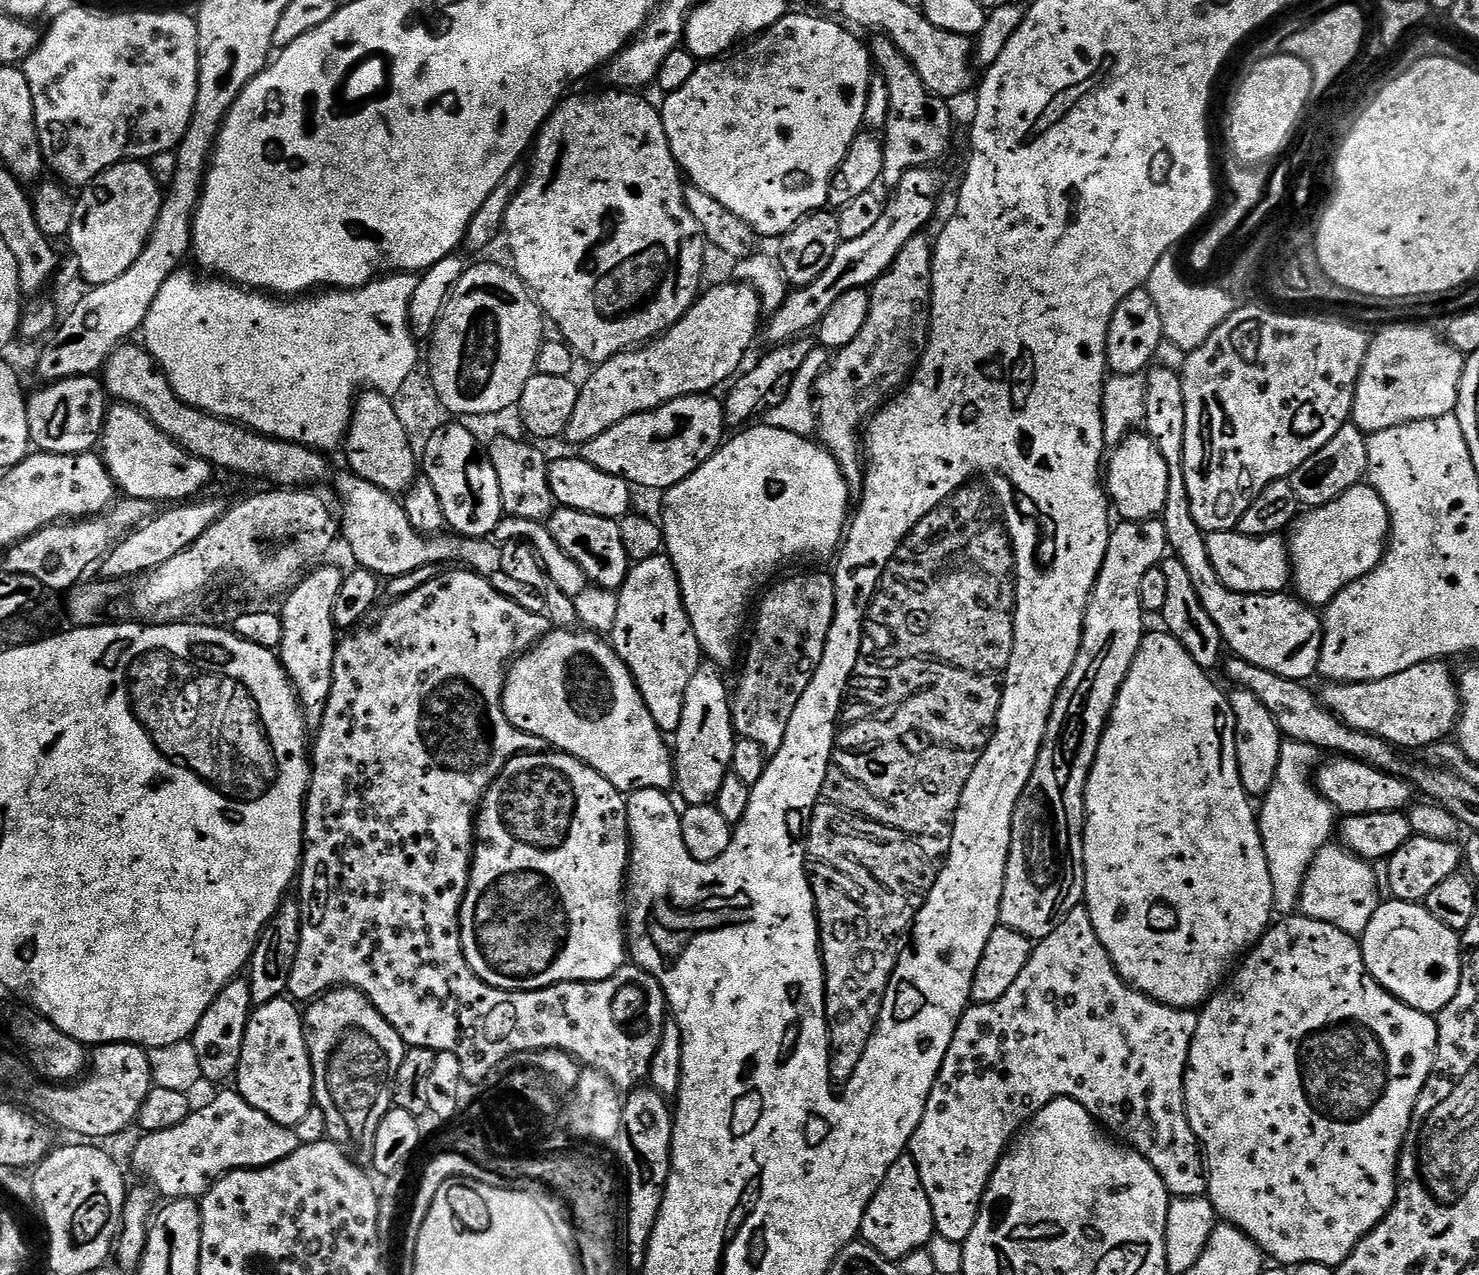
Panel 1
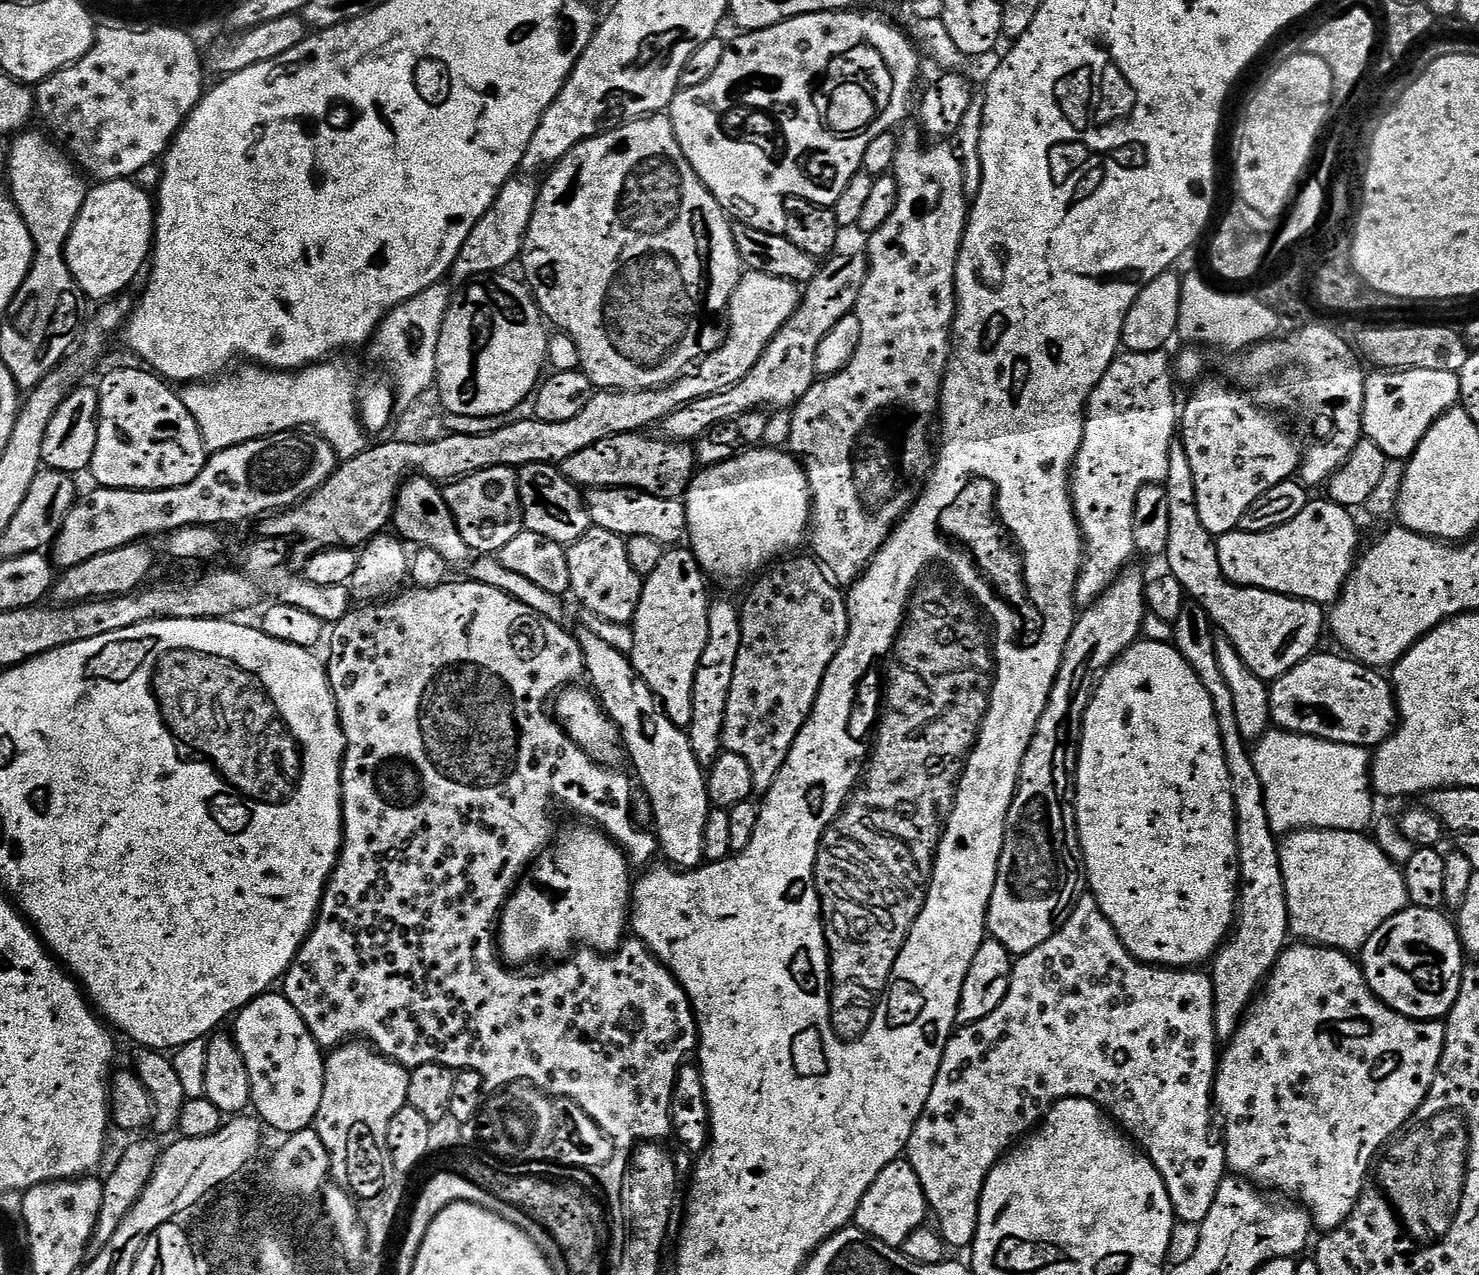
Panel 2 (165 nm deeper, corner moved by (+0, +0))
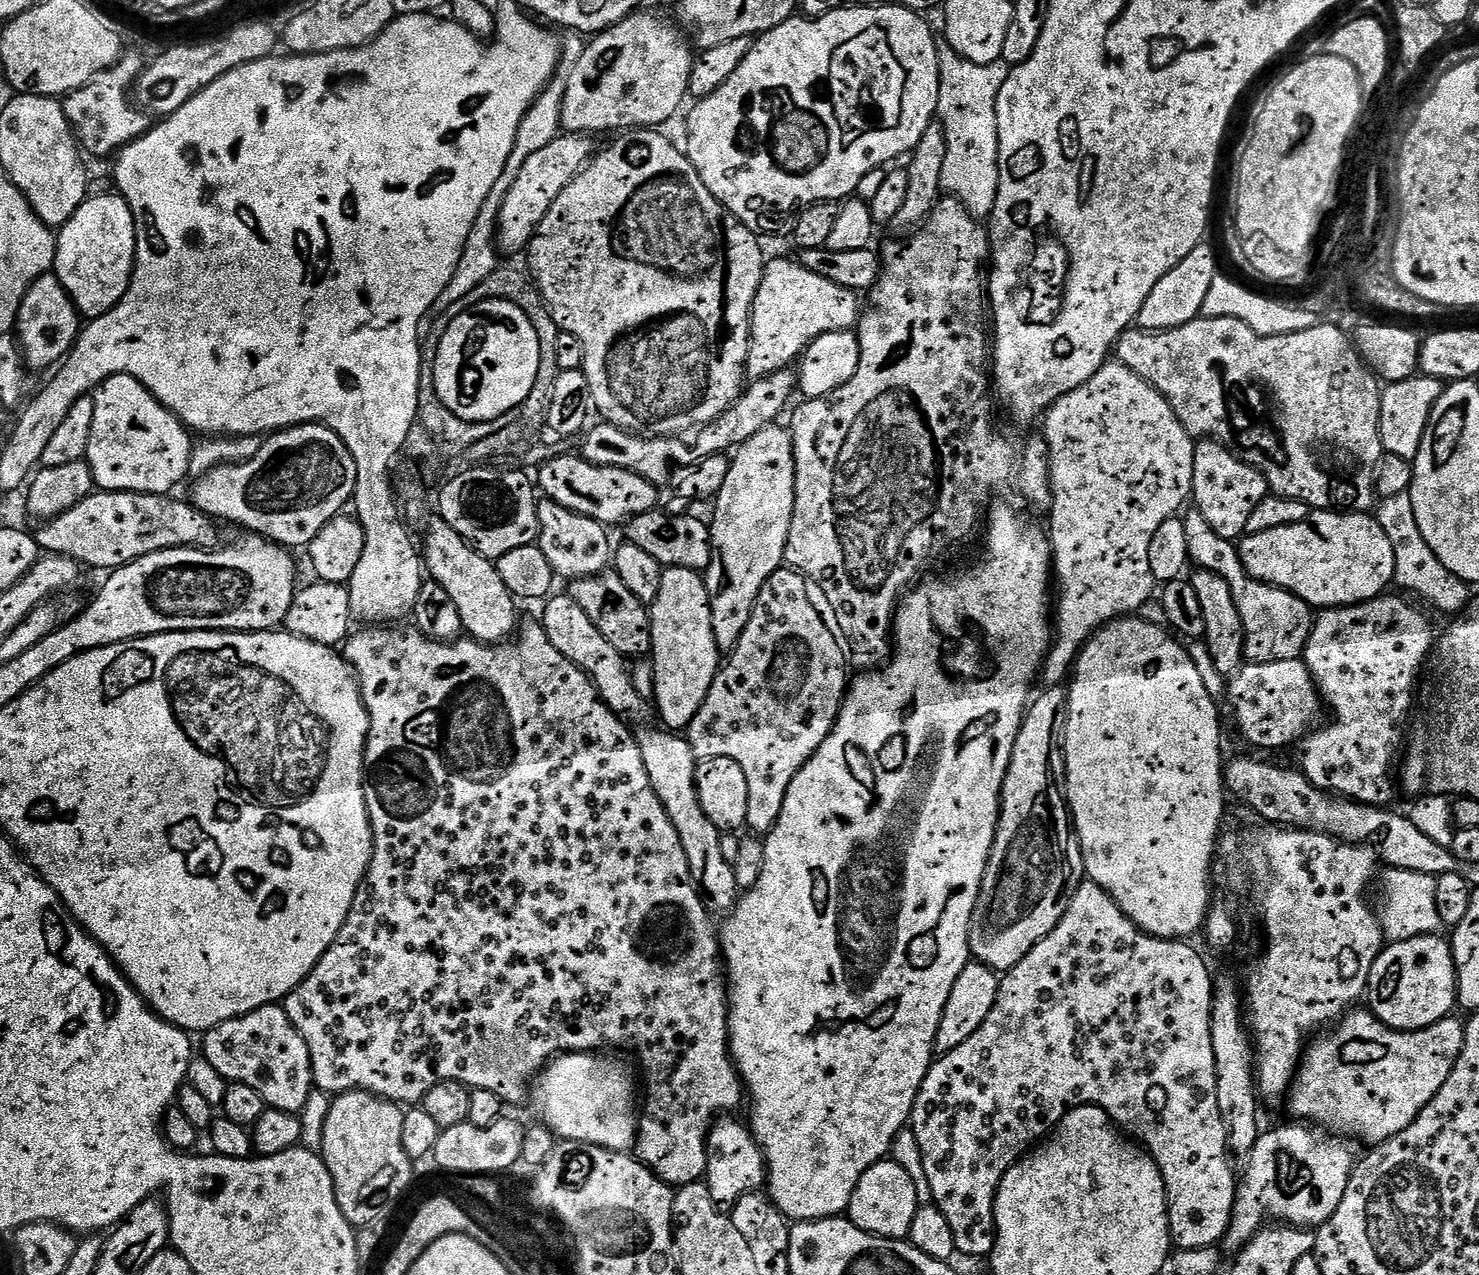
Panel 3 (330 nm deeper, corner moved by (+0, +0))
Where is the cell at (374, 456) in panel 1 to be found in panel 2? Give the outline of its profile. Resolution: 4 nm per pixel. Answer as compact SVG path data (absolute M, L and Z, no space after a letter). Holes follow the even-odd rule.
M416 474L402 485L400 493L396 495L395 528L397 532L395 535L401 541L407 542L409 545L412 543L413 546L434 550L450 566L469 563L470 549L466 546L454 518L450 514L450 506L446 506L441 485L435 480Z

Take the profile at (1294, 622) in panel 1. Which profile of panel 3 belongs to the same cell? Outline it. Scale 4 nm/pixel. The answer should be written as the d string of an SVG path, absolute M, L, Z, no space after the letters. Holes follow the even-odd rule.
M1188 511L1183 513L1182 519L1186 526L1186 550L1189 561L1193 565L1196 564L1197 569L1220 577L1230 586L1234 602L1238 606L1238 614L1242 614L1245 657L1254 664L1297 659L1303 653L1312 633L1313 609L1306 602L1302 602L1302 598L1286 590L1251 579L1242 566L1237 545L1214 534L1214 530L1210 530L1210 522L1206 522L1206 518L1202 518L1200 512Z

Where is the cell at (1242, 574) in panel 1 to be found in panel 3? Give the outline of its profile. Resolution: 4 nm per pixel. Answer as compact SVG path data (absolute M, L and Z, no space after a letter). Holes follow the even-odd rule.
M1312 510L1302 522L1294 522L1294 526L1278 526L1278 530L1262 530L1262 534L1254 534L1253 536L1245 535L1239 541L1238 551L1240 561L1249 577L1263 584L1273 584L1276 588L1286 590L1290 594L1294 594L1298 598L1302 598L1302 602L1306 602L1313 609L1327 610L1330 608L1348 608L1352 604L1364 604L1367 600L1375 600L1378 596L1383 596L1389 591L1389 586L1395 578L1394 568L1394 551L1390 546L1390 541L1386 538L1386 533L1382 530L1375 515L1365 514L1362 512L1346 512L1343 510Z

